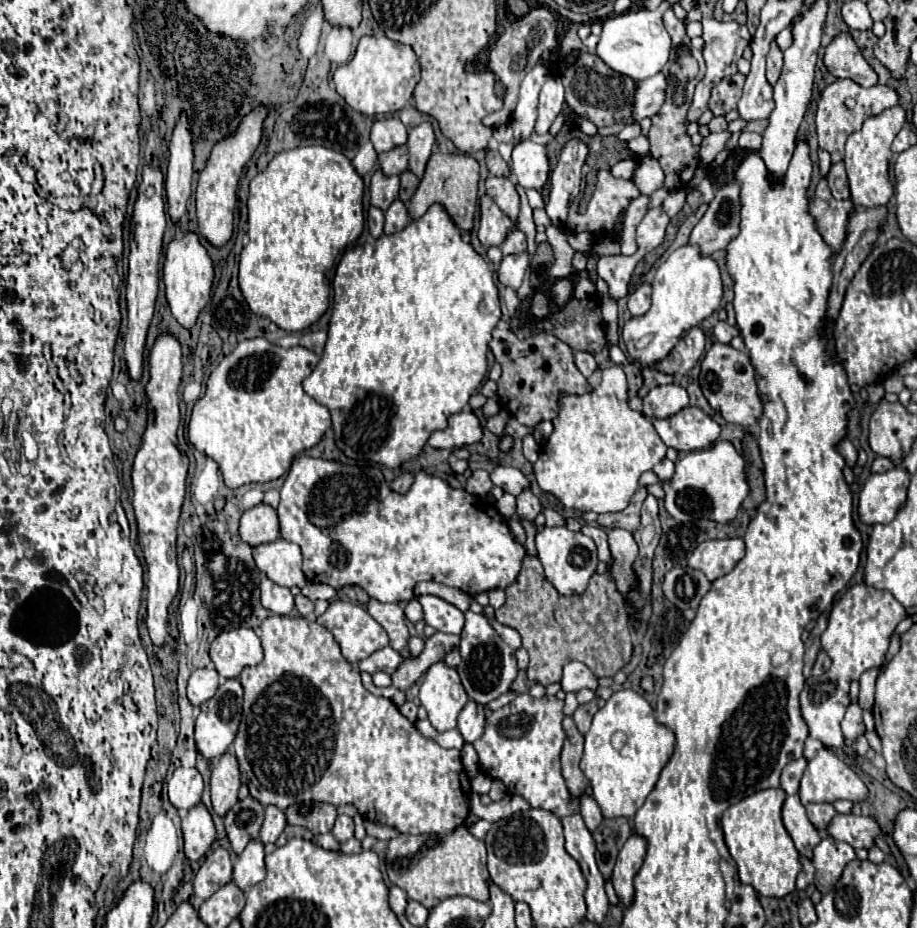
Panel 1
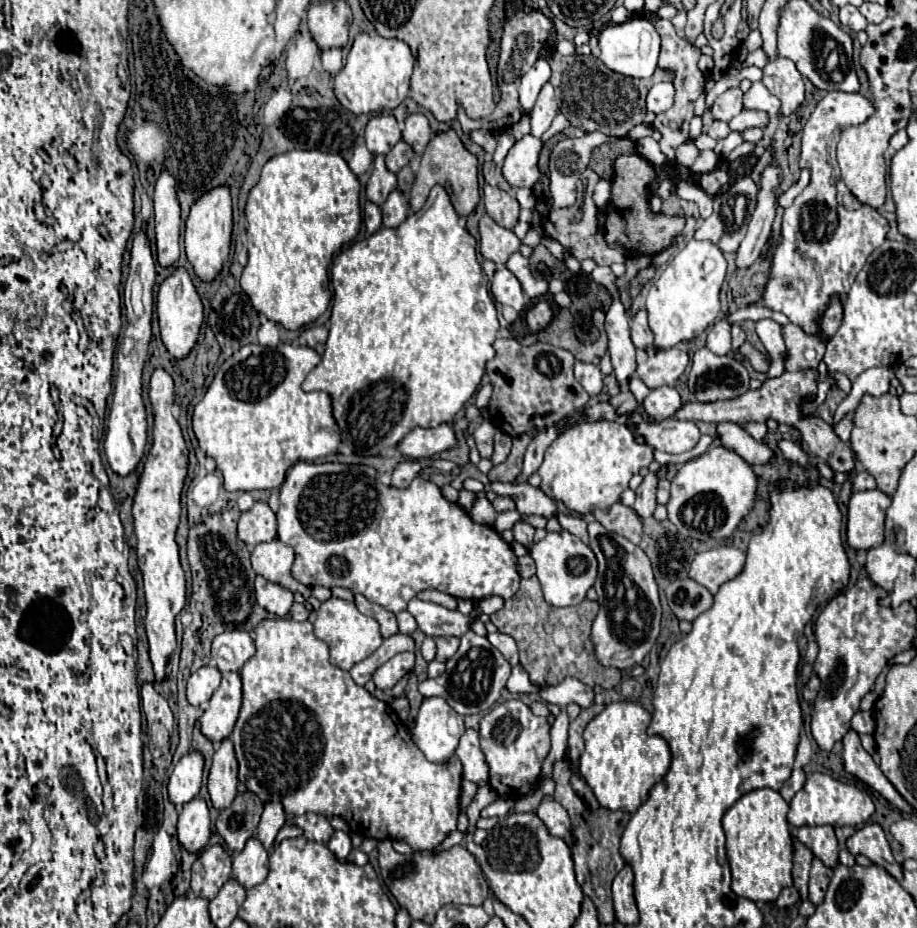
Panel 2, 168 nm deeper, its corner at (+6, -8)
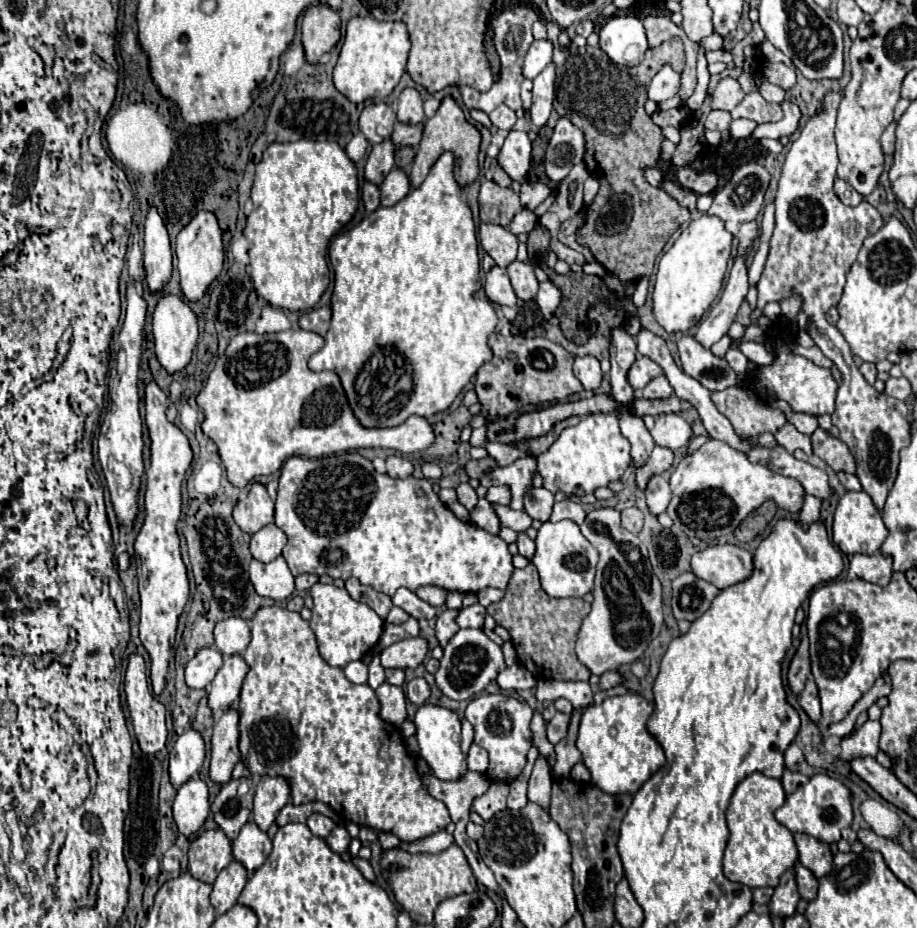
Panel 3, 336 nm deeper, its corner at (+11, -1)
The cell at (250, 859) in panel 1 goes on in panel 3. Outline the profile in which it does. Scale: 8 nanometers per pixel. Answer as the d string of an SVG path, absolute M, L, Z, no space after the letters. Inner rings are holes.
M248 822L240 830L238 838L232 842L234 860L240 862L250 874L264 864L270 852L272 852L270 838L266 836L266 832L260 832L260 828L256 828L256 824L252 822Z

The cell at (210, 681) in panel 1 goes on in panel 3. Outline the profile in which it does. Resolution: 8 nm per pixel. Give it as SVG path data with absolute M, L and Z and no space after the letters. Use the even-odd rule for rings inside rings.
M202 648L186 664L186 684L188 684L188 688L194 688L194 690L206 688L214 680L220 666L222 666L220 652L216 652L216 648Z

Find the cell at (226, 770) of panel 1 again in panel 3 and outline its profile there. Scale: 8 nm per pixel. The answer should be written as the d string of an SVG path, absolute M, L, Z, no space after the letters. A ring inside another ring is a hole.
M230 708L216 720L210 754L212 754L212 758L210 758L212 782L220 784L220 786L230 782L232 770L240 760L238 732L236 732L236 708Z

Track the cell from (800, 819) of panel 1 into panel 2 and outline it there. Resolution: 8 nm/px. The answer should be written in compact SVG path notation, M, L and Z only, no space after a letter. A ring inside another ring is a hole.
M793 839L793 887L799 891L801 901L807 899L807 881L809 881L809 867L813 861L811 851L801 845L797 839Z

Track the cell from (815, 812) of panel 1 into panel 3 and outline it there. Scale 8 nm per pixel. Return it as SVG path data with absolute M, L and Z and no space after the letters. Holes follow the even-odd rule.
M796 832L794 840L796 840L796 846L798 846L798 854L800 854L798 860L806 868L810 868L816 878L822 878L824 874L830 872L830 866L832 866L830 844L820 842L814 836L804 834L804 832Z

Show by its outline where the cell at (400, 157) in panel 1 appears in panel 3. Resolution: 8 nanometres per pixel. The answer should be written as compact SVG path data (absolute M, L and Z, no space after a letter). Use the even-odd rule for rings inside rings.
M398 122L396 128L394 128L394 134L392 134L392 142L394 142L396 150L400 150L402 146L416 148L420 144L420 138L422 138L422 124L410 126L410 124Z

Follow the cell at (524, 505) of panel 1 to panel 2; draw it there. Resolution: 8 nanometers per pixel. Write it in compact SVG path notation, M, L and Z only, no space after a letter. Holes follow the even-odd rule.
M519 521L515 527L513 527L513 535L515 535L515 541L519 541L523 547L527 547L531 551L533 547L533 533L535 529L527 523L527 521Z

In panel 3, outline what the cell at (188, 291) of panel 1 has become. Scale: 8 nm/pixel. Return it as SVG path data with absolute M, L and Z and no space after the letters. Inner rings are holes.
M164 294L154 310L154 320L152 320L152 332L154 332L154 344L156 344L156 358L162 364L166 372L178 372L182 370L190 358L192 350L198 340L198 318L188 306L188 302L180 296L174 294Z

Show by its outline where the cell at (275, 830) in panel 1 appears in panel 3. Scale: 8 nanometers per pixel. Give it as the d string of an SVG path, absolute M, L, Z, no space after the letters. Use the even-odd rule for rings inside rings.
M260 778L256 786L254 796L254 810L252 810L252 822L266 832L270 824L274 824L278 812L290 802L290 788L286 780L280 778Z

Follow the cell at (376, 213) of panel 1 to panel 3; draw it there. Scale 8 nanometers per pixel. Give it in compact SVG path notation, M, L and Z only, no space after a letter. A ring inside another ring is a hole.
M364 184L362 186L362 202L366 212L374 212L380 206L380 190L376 184Z

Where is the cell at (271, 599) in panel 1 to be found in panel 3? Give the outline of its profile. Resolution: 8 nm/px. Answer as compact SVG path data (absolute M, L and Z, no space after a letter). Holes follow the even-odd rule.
M282 556L270 564L252 560L250 582L254 584L254 590L260 596L272 598L272 600L286 600L294 592L294 576Z

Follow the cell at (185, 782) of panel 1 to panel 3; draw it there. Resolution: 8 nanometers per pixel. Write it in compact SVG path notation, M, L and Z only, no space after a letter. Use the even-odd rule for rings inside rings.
M196 730L184 732L172 752L170 752L170 782L174 788L180 788L186 784L190 778L194 778L204 762L206 750L204 750L204 740Z

